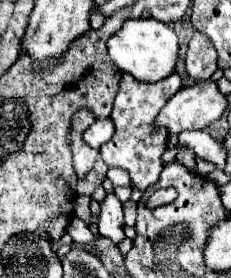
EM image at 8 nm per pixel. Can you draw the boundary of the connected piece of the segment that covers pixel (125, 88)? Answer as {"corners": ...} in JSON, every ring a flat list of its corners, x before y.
{"corners":[[123,73,119,81,119,93,115,97,111,119,115,123,115,135,99,149,103,161,109,167,121,167,127,169,131,175,131,181,137,189,145,191,149,185,153,185,159,179,159,173,163,169,161,155,167,149,167,131,165,127,157,127,155,119,159,111,165,107,165,103,183,87,181,77,169,75,163,79,163,87,151,87,149,83,137,81,135,77]]}

